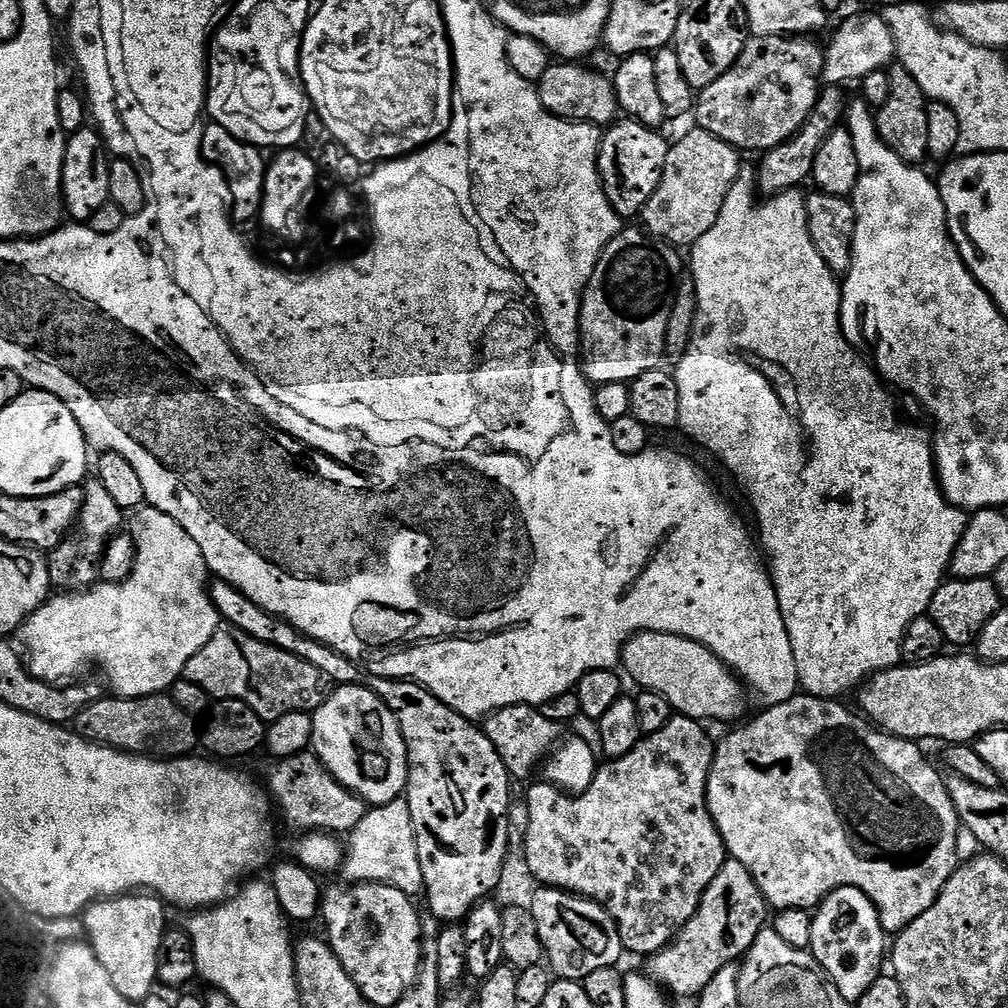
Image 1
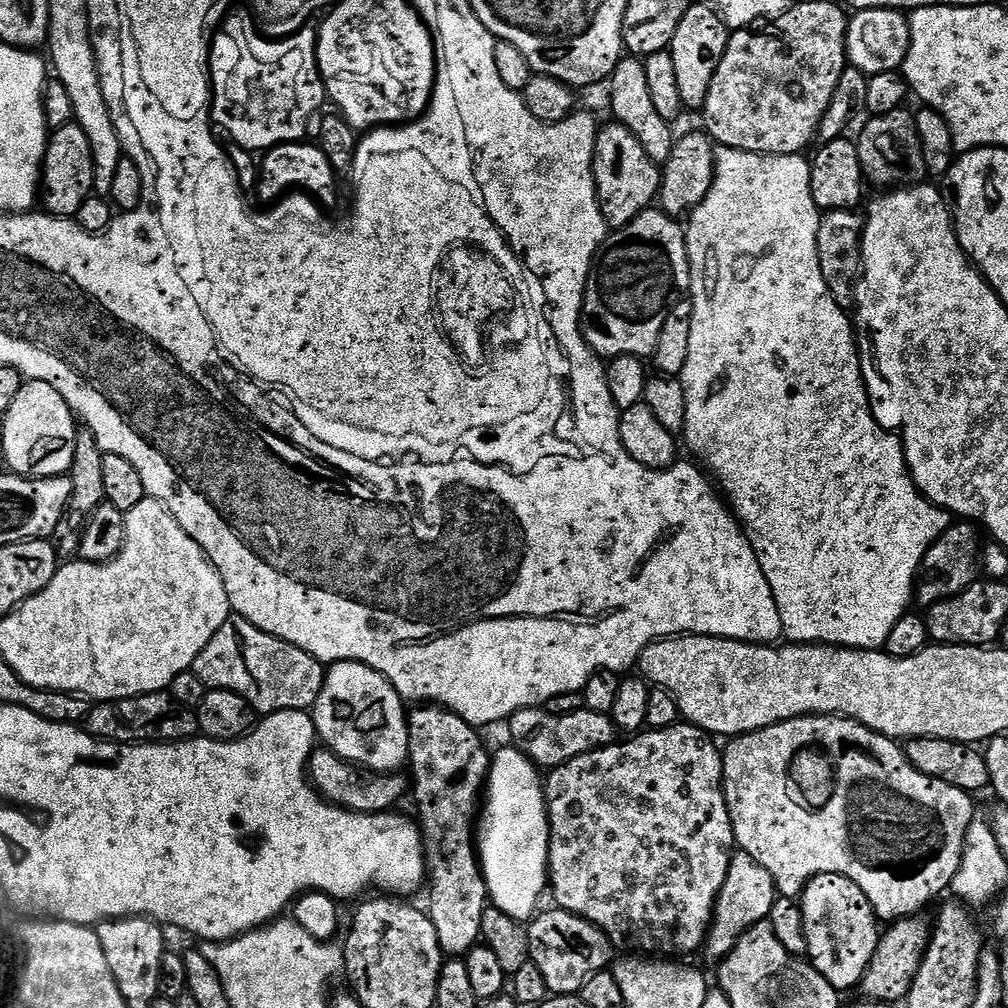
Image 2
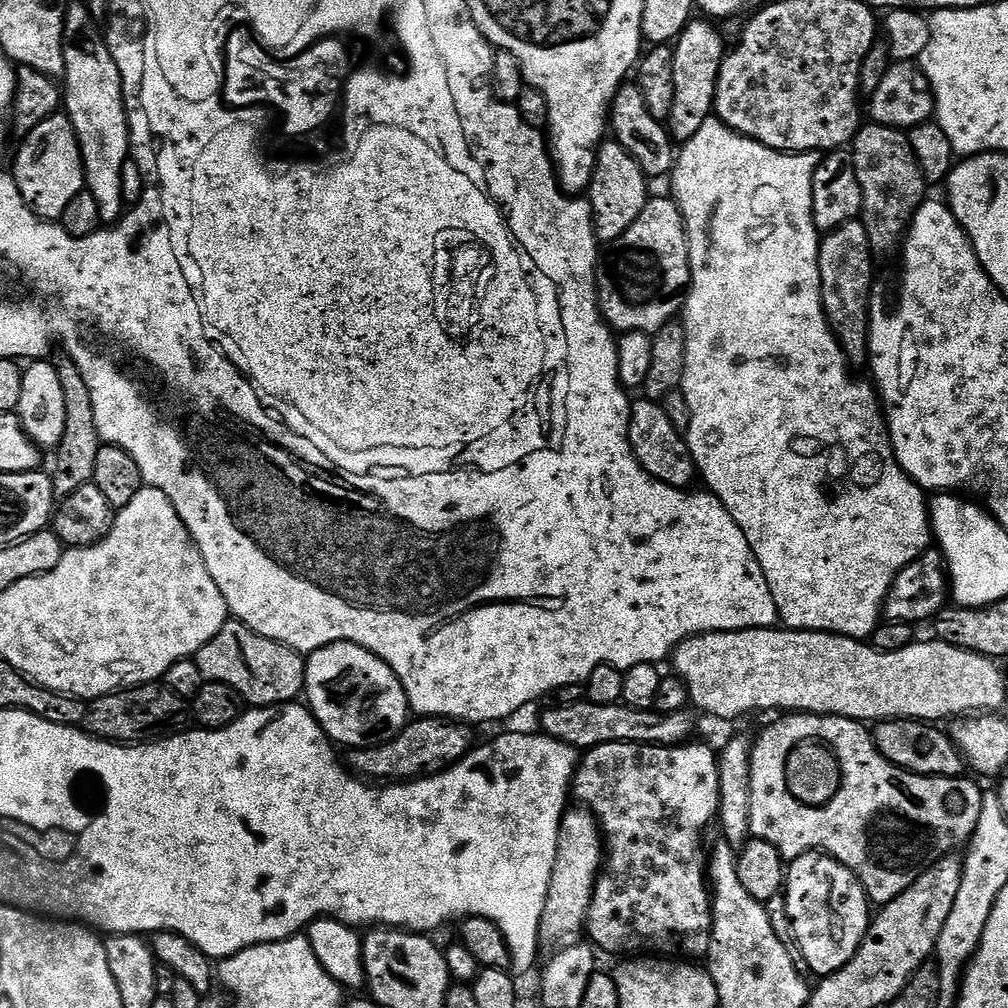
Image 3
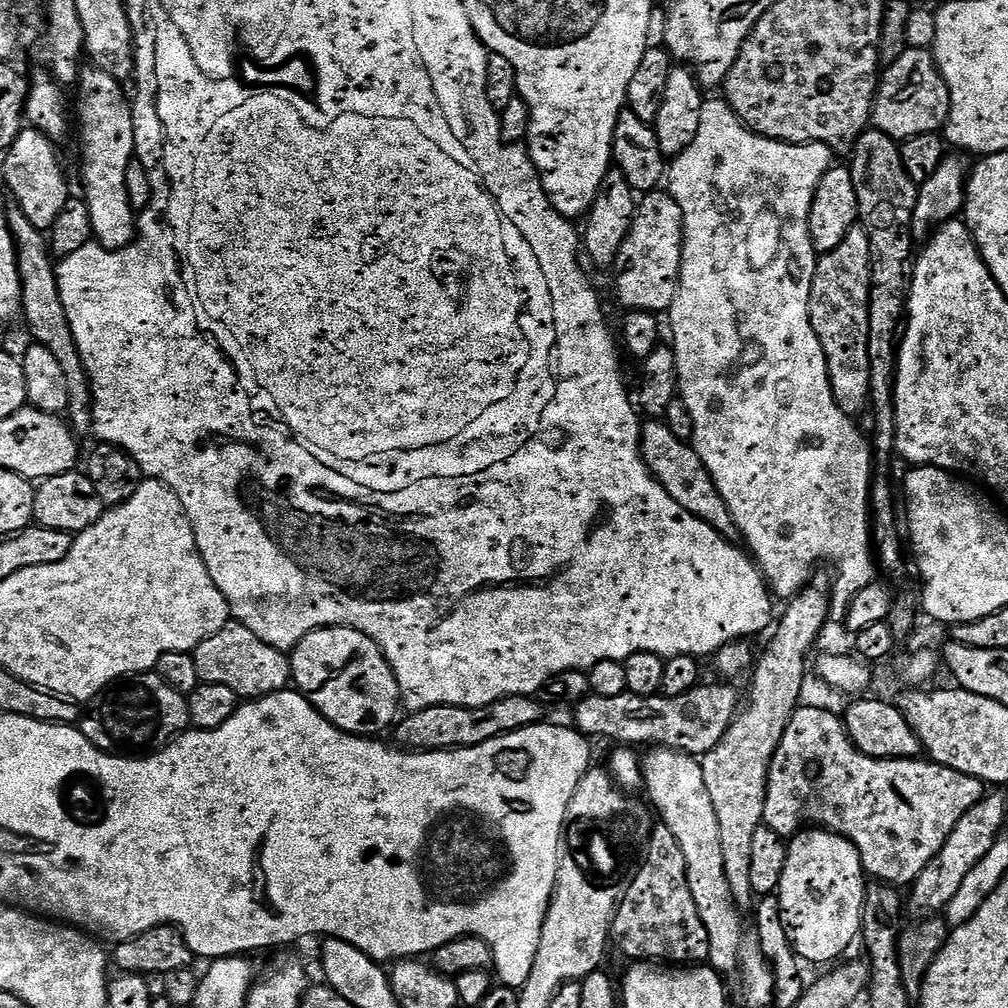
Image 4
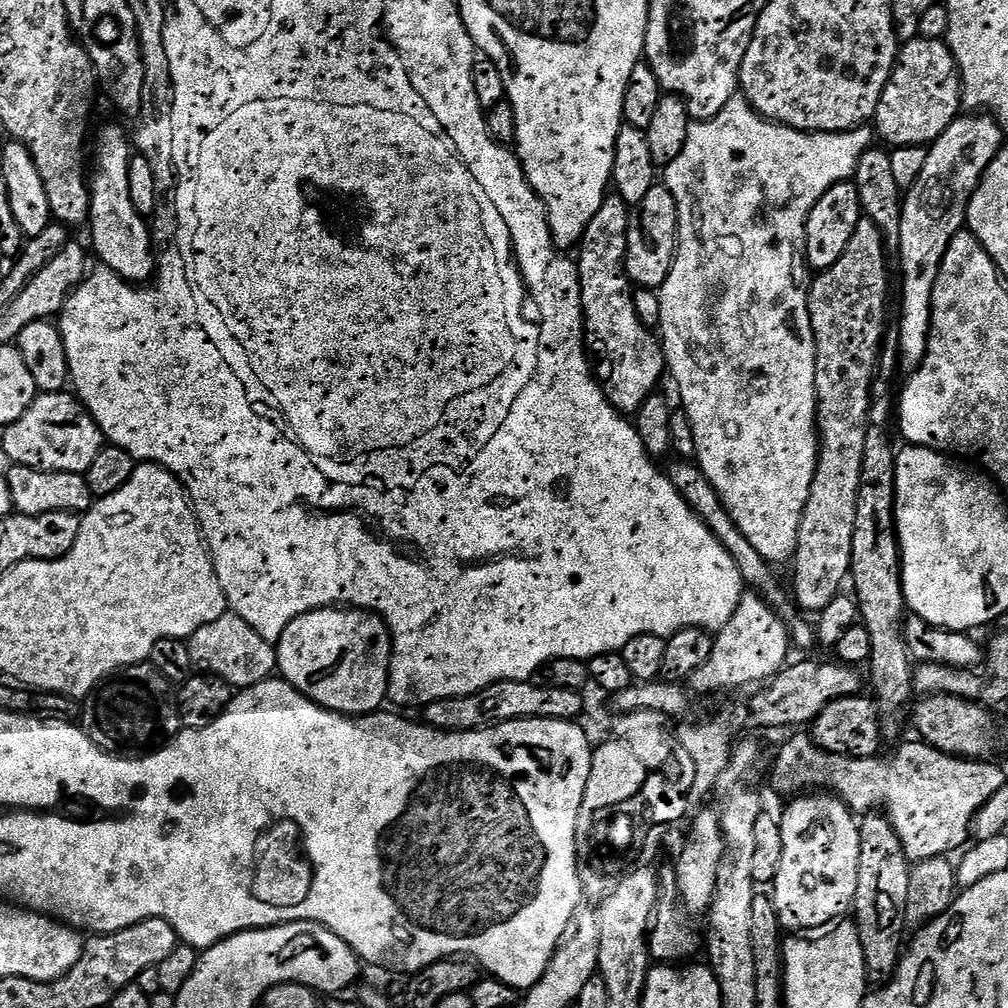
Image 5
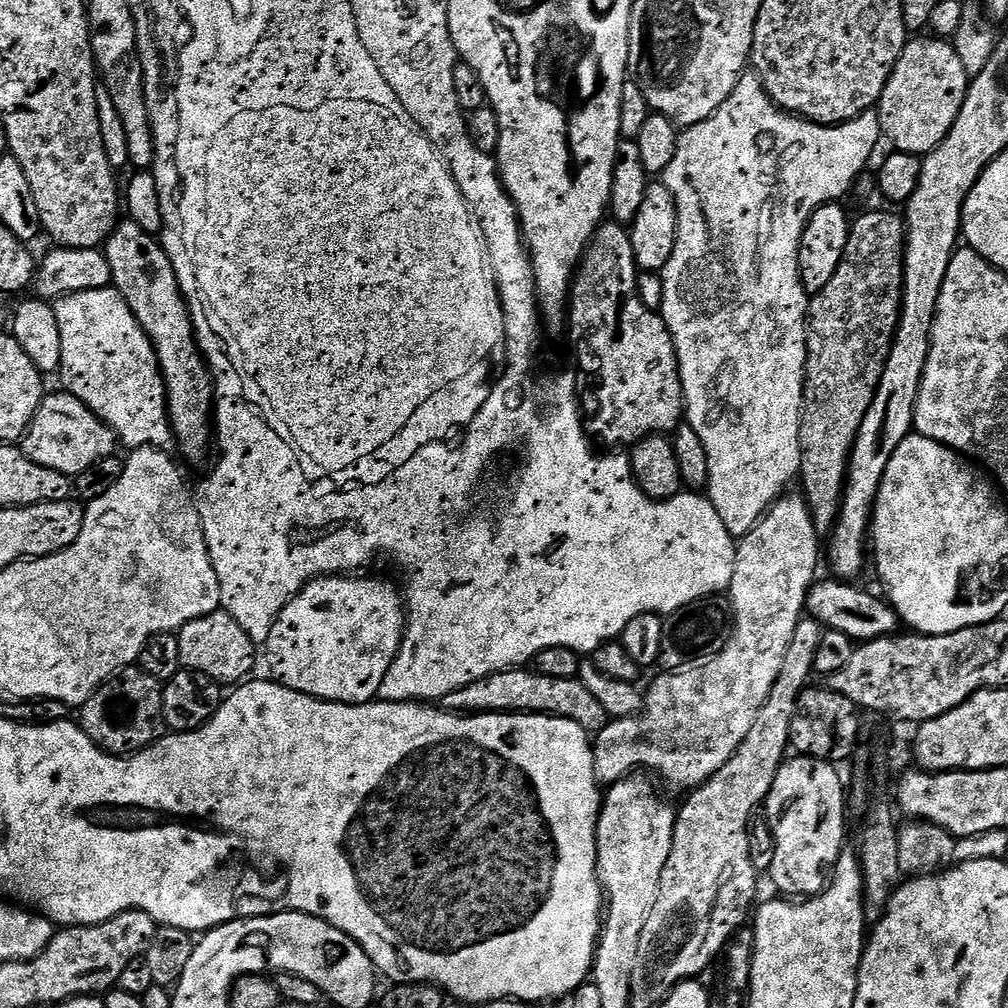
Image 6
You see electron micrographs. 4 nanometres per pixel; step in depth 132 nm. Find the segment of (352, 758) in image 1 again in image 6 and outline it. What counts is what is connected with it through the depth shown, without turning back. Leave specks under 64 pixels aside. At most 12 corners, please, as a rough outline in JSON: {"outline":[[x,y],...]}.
{"outline":[[368,574],[317,576],[278,614],[275,683],[377,699],[406,600]]}

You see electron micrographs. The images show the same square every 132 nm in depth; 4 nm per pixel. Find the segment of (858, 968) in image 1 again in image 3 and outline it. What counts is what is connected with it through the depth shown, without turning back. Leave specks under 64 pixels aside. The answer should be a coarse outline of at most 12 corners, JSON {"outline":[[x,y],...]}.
{"outline":[[833,856],[786,868],[783,898],[807,971],[842,970],[870,901]]}

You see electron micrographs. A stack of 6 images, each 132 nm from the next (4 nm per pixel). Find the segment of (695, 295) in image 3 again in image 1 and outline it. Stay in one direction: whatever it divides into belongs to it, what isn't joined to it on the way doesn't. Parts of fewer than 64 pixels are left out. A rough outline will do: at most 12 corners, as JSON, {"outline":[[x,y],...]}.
{"outline":[[800,190],[691,245],[679,431],[809,696],[901,663],[969,517]]}

